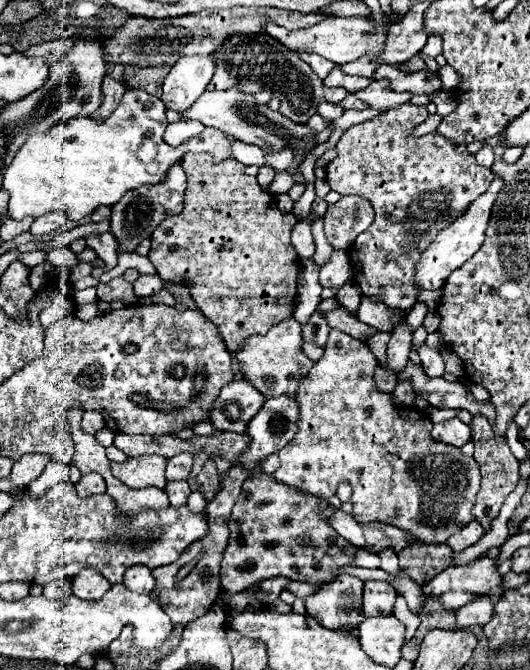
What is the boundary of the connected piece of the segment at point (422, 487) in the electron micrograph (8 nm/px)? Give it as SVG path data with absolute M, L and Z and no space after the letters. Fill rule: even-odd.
M331 330L323 358L315 362L307 380L303 380L297 390L297 400L301 404L299 430L291 444L279 450L281 466L275 470L273 478L323 500L335 496L340 483L349 482L353 488L351 502L355 520L385 522L421 542L441 544L459 530L457 520L459 524L473 520L471 506L479 492L479 466L473 458L463 456L459 448L435 442L429 434L433 424L423 410L415 406L395 408L395 404L391 404L391 396L379 392L373 384L375 366L377 360L365 342L343 330Z

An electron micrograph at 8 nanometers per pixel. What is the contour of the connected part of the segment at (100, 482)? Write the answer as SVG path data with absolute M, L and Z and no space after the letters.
M89 472L89 474L81 476L81 480L75 484L75 488L77 488L77 494L81 498L91 496L91 494L103 494L105 492L105 480L103 480L103 476Z

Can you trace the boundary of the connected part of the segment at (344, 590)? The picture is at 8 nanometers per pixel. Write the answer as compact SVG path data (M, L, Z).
M341 574L337 580L321 586L321 590L305 600L307 614L315 616L325 628L357 628L365 618L361 614L363 582L355 576Z

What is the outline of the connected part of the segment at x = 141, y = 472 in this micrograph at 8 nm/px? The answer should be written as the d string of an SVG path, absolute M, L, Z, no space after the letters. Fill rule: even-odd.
M137 456L127 458L121 464L111 462L111 470L123 484L131 488L147 488L147 486L165 488L167 484L165 464L167 460L163 460L163 456Z

